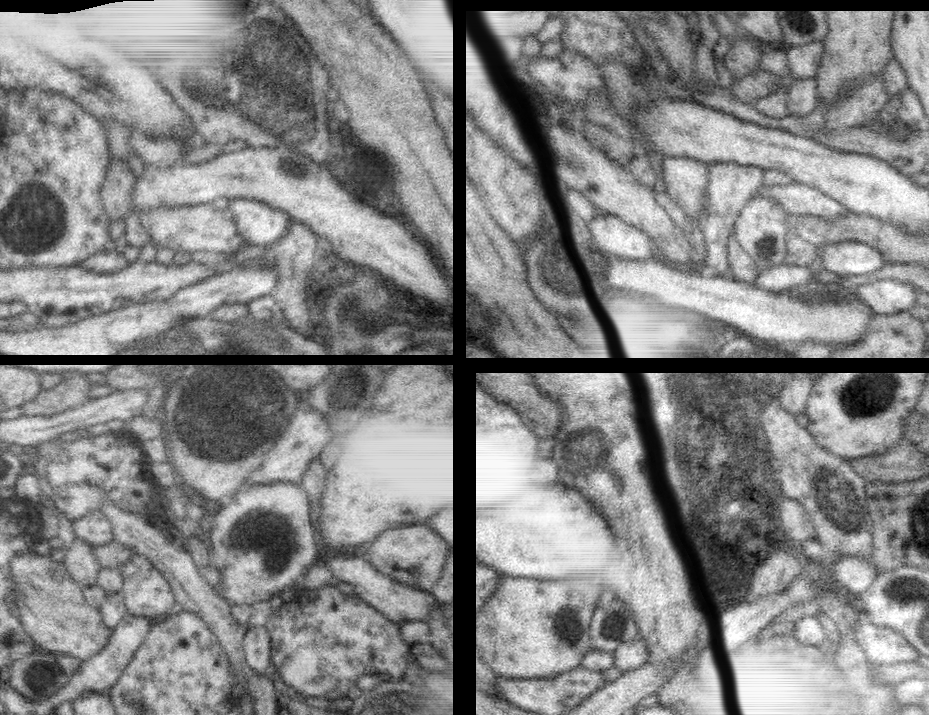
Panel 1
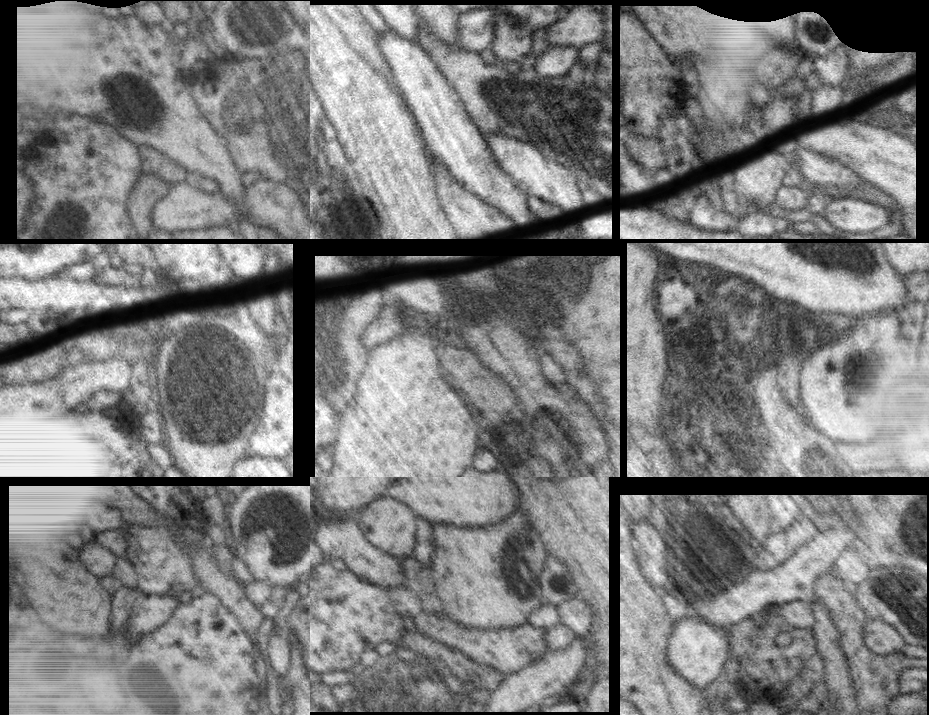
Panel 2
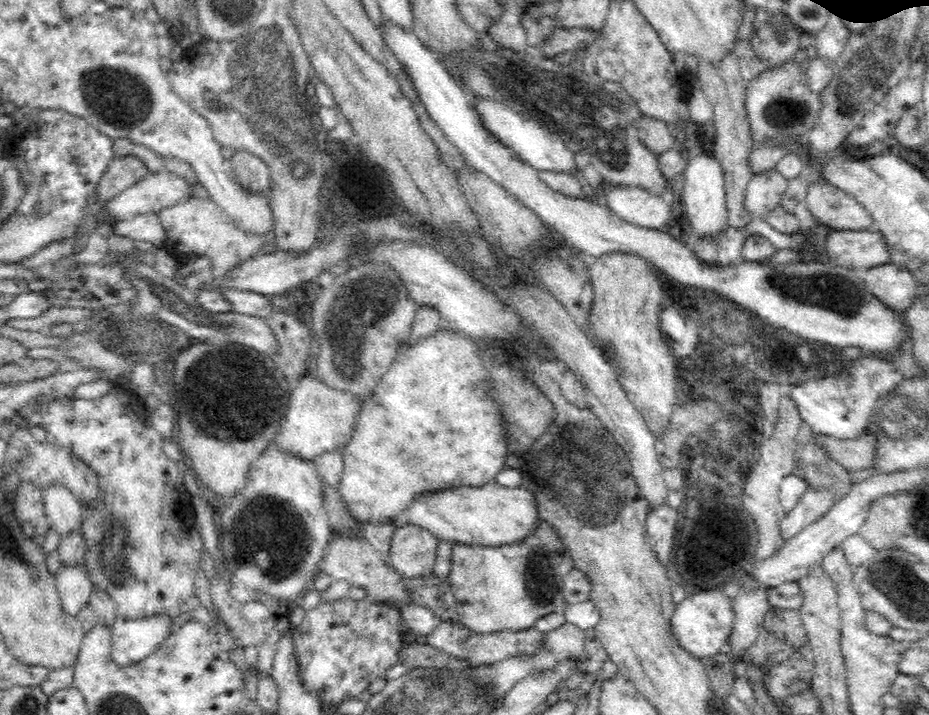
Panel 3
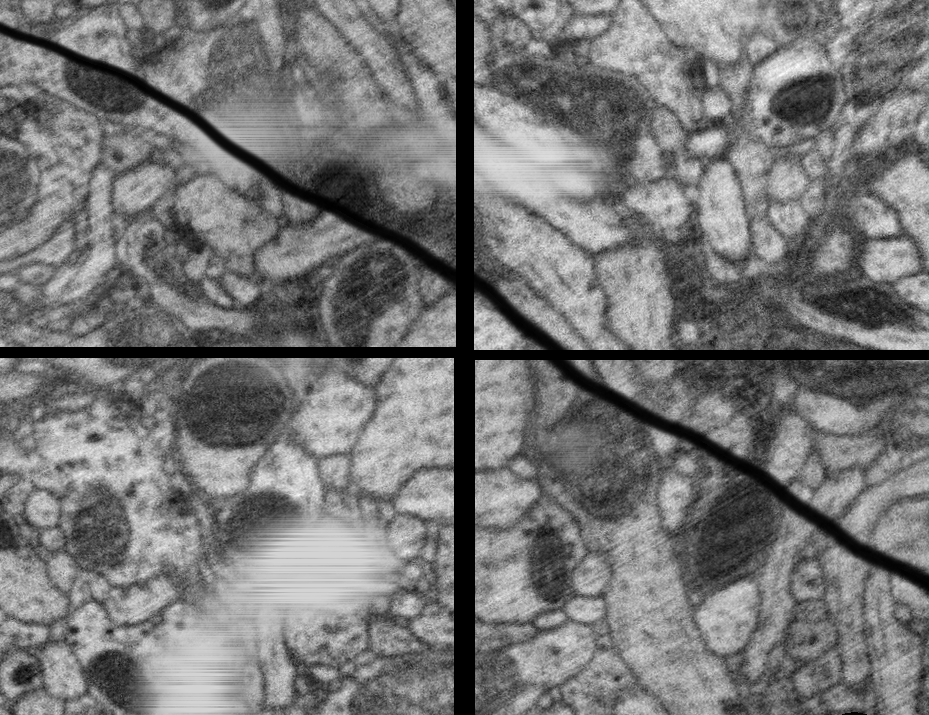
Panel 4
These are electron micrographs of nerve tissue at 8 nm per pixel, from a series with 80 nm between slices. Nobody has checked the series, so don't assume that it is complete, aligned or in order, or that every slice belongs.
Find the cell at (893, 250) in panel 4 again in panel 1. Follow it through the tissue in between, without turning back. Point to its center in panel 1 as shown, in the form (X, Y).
(844, 258)

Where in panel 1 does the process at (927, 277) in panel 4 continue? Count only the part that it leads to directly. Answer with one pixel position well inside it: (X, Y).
(886, 298)

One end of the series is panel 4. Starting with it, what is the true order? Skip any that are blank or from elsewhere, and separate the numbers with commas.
4, 3, 2, 1

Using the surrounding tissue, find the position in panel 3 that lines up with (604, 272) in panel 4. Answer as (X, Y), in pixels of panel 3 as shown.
(597, 268)

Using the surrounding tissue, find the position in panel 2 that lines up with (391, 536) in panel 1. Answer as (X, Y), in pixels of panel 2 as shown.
(372, 507)

